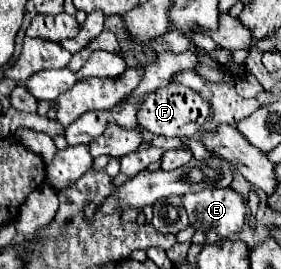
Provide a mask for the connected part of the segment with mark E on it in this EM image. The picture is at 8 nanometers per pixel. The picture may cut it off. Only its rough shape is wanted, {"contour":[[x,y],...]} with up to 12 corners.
{"contour":[[231,187],[189,193],[191,227],[241,233],[245,199]]}

